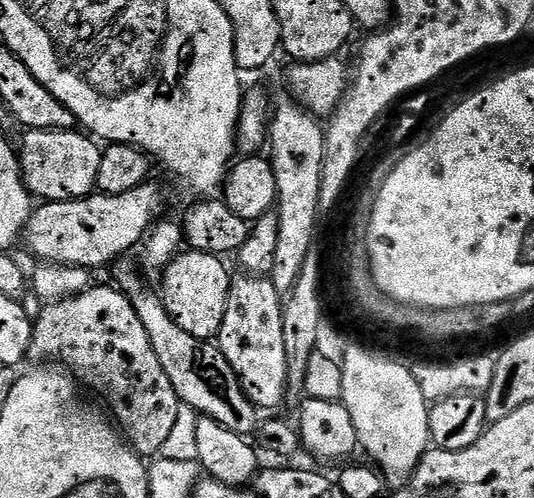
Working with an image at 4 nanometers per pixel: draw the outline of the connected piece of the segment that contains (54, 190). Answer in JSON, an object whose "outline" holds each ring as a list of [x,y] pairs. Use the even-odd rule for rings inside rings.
{"outline":[[[28,129],[23,134],[24,140],[21,141],[20,147],[18,143],[20,173],[24,177],[24,186],[37,200],[65,203],[71,199],[84,199],[96,191],[102,151],[95,138],[76,129],[71,131]]]}

